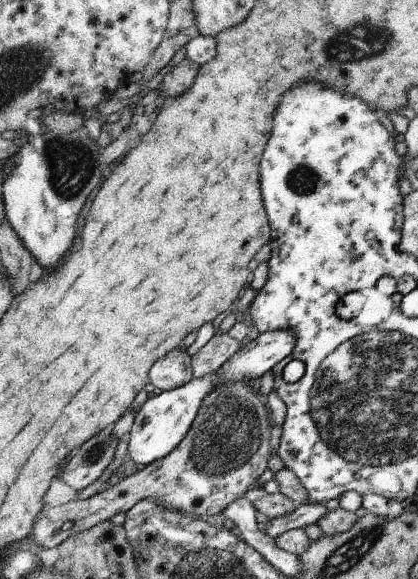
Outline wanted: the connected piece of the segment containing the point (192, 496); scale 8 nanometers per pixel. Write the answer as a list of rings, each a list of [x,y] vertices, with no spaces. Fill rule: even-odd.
[[[224,381],[220,383],[209,396],[204,397],[200,404],[200,411],[195,415],[194,421],[186,433],[186,437],[178,443],[176,449],[172,449],[166,457],[153,461],[144,469],[138,470],[131,476],[124,478],[114,486],[109,486],[106,491],[97,493],[86,501],[71,501],[60,507],[43,505],[39,521],[33,526],[29,534],[32,543],[48,549],[58,547],[68,537],[88,530],[102,521],[112,519],[117,513],[127,513],[138,501],[154,497],[158,501],[170,505],[173,509],[186,514],[218,515],[222,513],[230,503],[244,497],[250,487],[261,483],[268,476],[267,463],[272,455],[270,447],[271,412],[265,397],[259,394],[257,385],[253,383],[236,383],[236,381]]]

